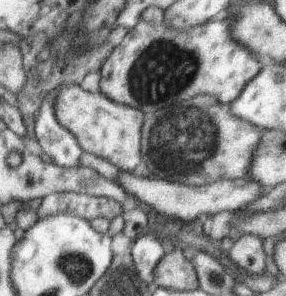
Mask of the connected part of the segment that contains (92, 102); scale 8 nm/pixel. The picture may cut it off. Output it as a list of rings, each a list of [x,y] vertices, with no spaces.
[[[61,85],[53,95],[56,98],[54,102],[56,120],[76,136],[78,146],[84,153],[108,160],[112,166],[122,171],[133,171],[142,162],[140,140],[142,140],[142,124],[146,116],[143,112],[131,106],[118,104],[99,92],[82,90],[80,85]]]

